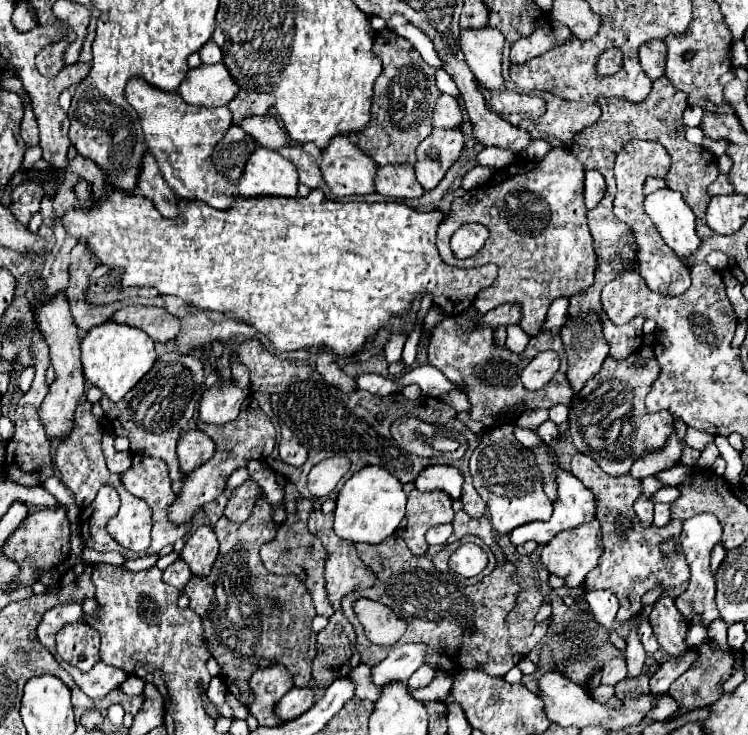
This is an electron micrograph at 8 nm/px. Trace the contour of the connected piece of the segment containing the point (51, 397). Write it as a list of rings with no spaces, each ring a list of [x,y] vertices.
[[[64,293],[56,295],[54,299],[48,299],[46,303],[40,303],[38,325],[48,343],[52,367],[56,371],[56,379],[50,385],[50,393],[46,395],[44,403],[40,405],[40,421],[50,441],[64,441],[68,437],[68,431],[72,431],[74,427],[74,409],[80,403],[80,399],[84,397],[84,387],[86,387],[84,375],[82,375],[82,363],[80,363],[80,335],[68,311],[68,301]]]

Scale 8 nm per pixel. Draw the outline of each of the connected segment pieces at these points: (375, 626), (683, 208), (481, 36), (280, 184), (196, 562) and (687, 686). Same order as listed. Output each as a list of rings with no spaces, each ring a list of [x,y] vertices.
[[[360,598],[354,603],[354,611],[370,643],[394,645],[406,631],[404,621],[390,607],[377,601]]]
[[[658,189],[644,199],[644,211],[658,227],[664,243],[678,255],[690,255],[700,245],[696,235],[696,215],[672,189]]]
[[[492,27],[466,29],[460,33],[460,47],[466,63],[486,91],[506,89],[502,77],[502,47],[504,35]]]
[[[258,147],[244,167],[238,179],[238,195],[274,195],[274,197],[296,197],[298,173],[296,167],[284,159],[278,151]]]
[[[200,525],[196,531],[190,533],[184,549],[180,551],[180,559],[188,563],[194,575],[208,575],[218,555],[218,539],[212,527]]]
[[[714,641],[704,643],[698,649],[698,659],[670,687],[670,695],[680,703],[678,713],[714,703],[724,693],[720,685],[730,677],[730,671],[732,655],[722,651]]]

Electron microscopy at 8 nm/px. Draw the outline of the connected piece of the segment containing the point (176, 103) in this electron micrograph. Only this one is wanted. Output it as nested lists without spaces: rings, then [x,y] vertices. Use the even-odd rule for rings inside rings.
[[[132,77],[128,81],[124,97],[138,113],[148,151],[154,155],[162,177],[170,185],[170,189],[180,199],[196,199],[216,209],[228,209],[236,195],[234,181],[228,181],[214,169],[210,155],[214,145],[224,137],[224,133],[232,125],[230,109],[192,107],[184,103],[178,93],[164,93],[144,83],[144,79],[140,77]]]

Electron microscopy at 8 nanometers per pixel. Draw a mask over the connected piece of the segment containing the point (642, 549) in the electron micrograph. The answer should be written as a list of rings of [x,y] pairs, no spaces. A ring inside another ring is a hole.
[[[576,453],[570,463],[570,473],[576,475],[594,495],[596,499],[596,519],[602,525],[602,543],[604,551],[600,557],[600,563],[592,573],[588,573],[584,583],[584,593],[598,591],[598,589],[612,589],[618,597],[618,615],[616,621],[620,625],[628,623],[632,617],[638,617],[642,611],[642,595],[650,589],[662,587],[664,591],[684,585],[690,579],[688,563],[680,551],[680,545],[676,547],[676,553],[672,557],[660,555],[658,543],[674,537],[678,541],[682,531],[682,521],[672,521],[664,529],[660,527],[644,527],[640,525],[640,519],[634,513],[634,501],[640,497],[640,481],[632,479],[630,475],[622,477],[610,477],[604,473],[598,463],[582,453]]]

